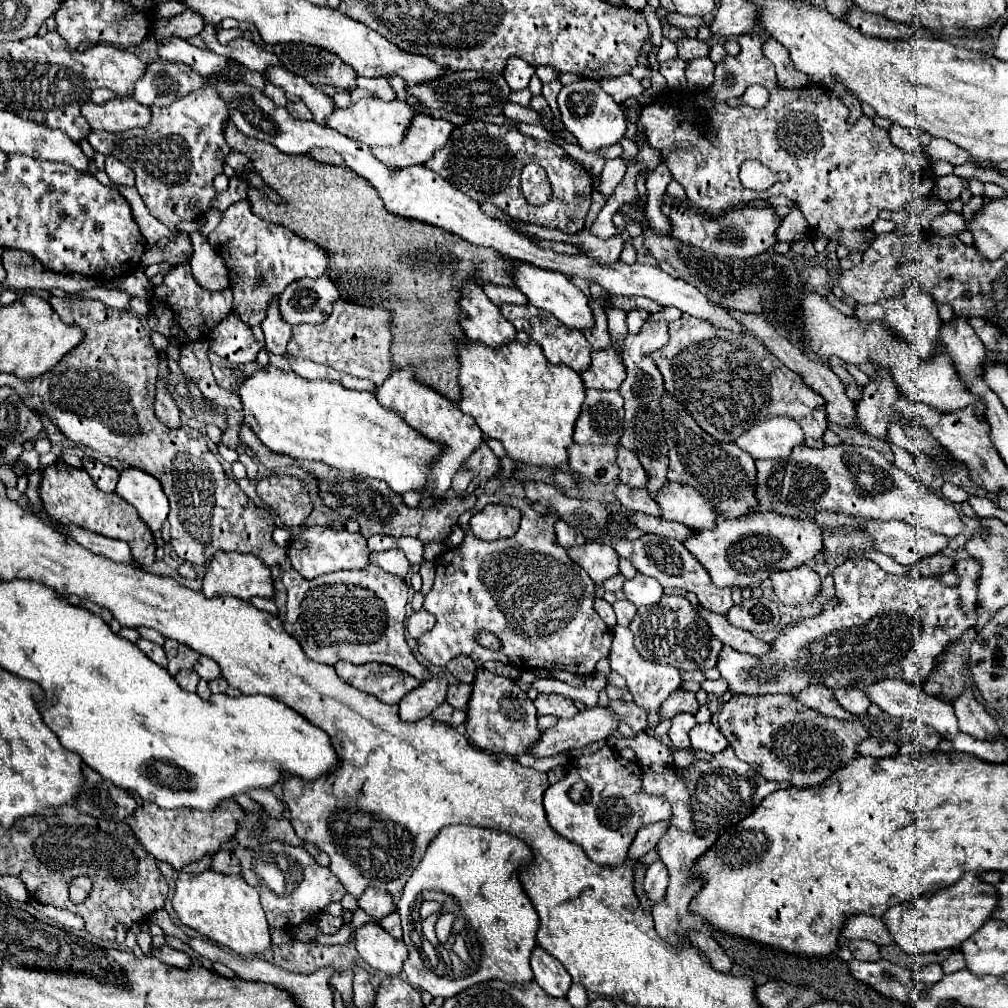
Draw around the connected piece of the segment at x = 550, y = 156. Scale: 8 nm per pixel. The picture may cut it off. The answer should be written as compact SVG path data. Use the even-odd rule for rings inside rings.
M472 120L464 126L456 126L452 130L452 138L448 138L444 148L436 150L426 166L436 170L436 174L442 178L448 178L448 182L452 182L458 190L464 190L464 194L468 194L478 204L494 204L512 218L556 228L566 234L584 230L584 218L590 208L592 176L576 160L570 160L560 144L524 136L514 124L496 126L482 120ZM528 162L540 164L548 174L552 184L552 198L546 206L530 206L524 200L520 190L520 170Z

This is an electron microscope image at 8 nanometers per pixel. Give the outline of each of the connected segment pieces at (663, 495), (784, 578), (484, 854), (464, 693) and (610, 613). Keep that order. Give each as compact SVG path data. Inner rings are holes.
M670 482L654 496L654 500L660 506L660 518L664 520L680 522L690 530L716 526L716 512L712 510L712 504L706 498L700 498L700 494L690 486Z
M806 564L784 572L772 572L770 580L776 598L790 606L804 606L812 602L820 590L818 574Z
M448 826L434 838L434 842L430 842L418 868L404 886L400 900L396 902L396 912L402 918L402 940L410 952L408 960L404 962L404 974L414 988L422 988L432 996L450 998L474 984L488 980L524 984L534 978L530 968L530 954L536 946L538 914L518 880L518 870L524 866L524 862L528 862L528 858L530 850L518 838L512 838L500 830L476 826ZM424 892L444 892L458 900L462 916L468 920L480 942L480 962L476 972L450 978L436 976L430 968L424 966L420 950L410 940L412 914Z
M462 682L450 684L450 686L448 686L448 694L446 694L448 704L452 704L452 706L454 706L454 708L458 708L458 710L466 710L470 690L472 690L472 686L470 686L470 684L462 684Z
M596 598L596 600L594 600L594 610L600 614L600 618L602 618L610 628L614 628L614 626L616 626L614 610L612 610L612 606L610 606L604 598Z

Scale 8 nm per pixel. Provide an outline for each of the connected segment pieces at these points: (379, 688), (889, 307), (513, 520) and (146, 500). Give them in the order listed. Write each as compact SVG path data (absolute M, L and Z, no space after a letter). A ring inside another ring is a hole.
M336 662L334 668L344 682L352 684L362 692L374 694L386 704L398 704L408 692L412 692L420 684L420 680L412 678L410 674L386 664L354 666L350 662Z
M910 282L904 288L904 294L900 294L900 298L892 298L892 300L886 298L882 302L874 302L874 304L868 304L868 306L856 304L854 314L858 318L868 320L868 322L884 320L900 338L904 338L912 346L912 352L918 358L928 358L936 350L936 340L940 338L938 332L940 332L942 320L938 316L936 302L932 298L928 298L928 294L924 294L924 290L920 290L920 286L916 286L916 282Z
M488 504L470 518L470 530L480 540L498 540L514 536L520 526L520 510L504 504Z
M132 466L124 468L120 472L116 494L138 510L140 518L148 524L152 532L160 530L168 516L168 498L156 478Z

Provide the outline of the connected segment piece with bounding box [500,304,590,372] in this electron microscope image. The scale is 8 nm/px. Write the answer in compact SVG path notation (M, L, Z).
M502 304L500 312L504 318L508 318L508 322L514 322L516 330L526 332L532 340L536 340L542 346L542 352L550 364L566 364L576 372L582 372L590 366L590 346L580 330L568 330L568 326L564 326L562 322L556 322L556 318L552 318L552 314L540 310L532 304L522 304L522 306Z

